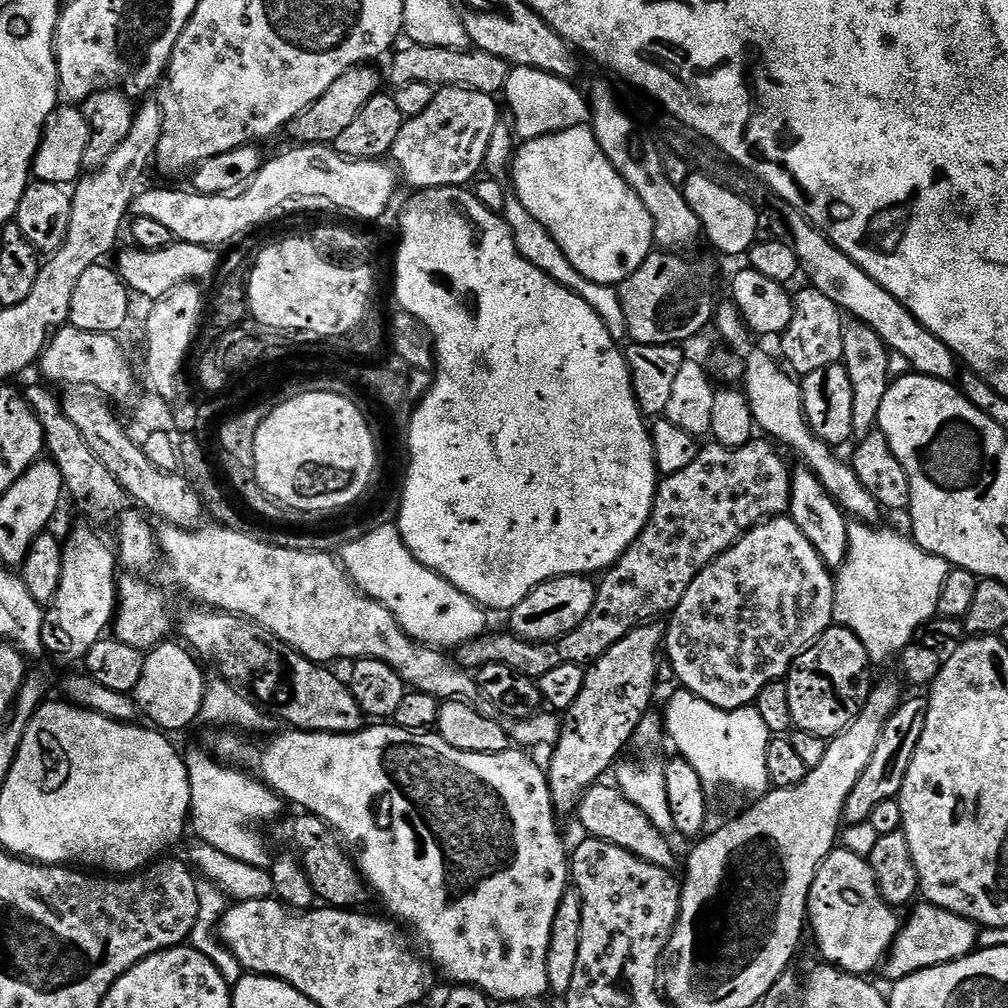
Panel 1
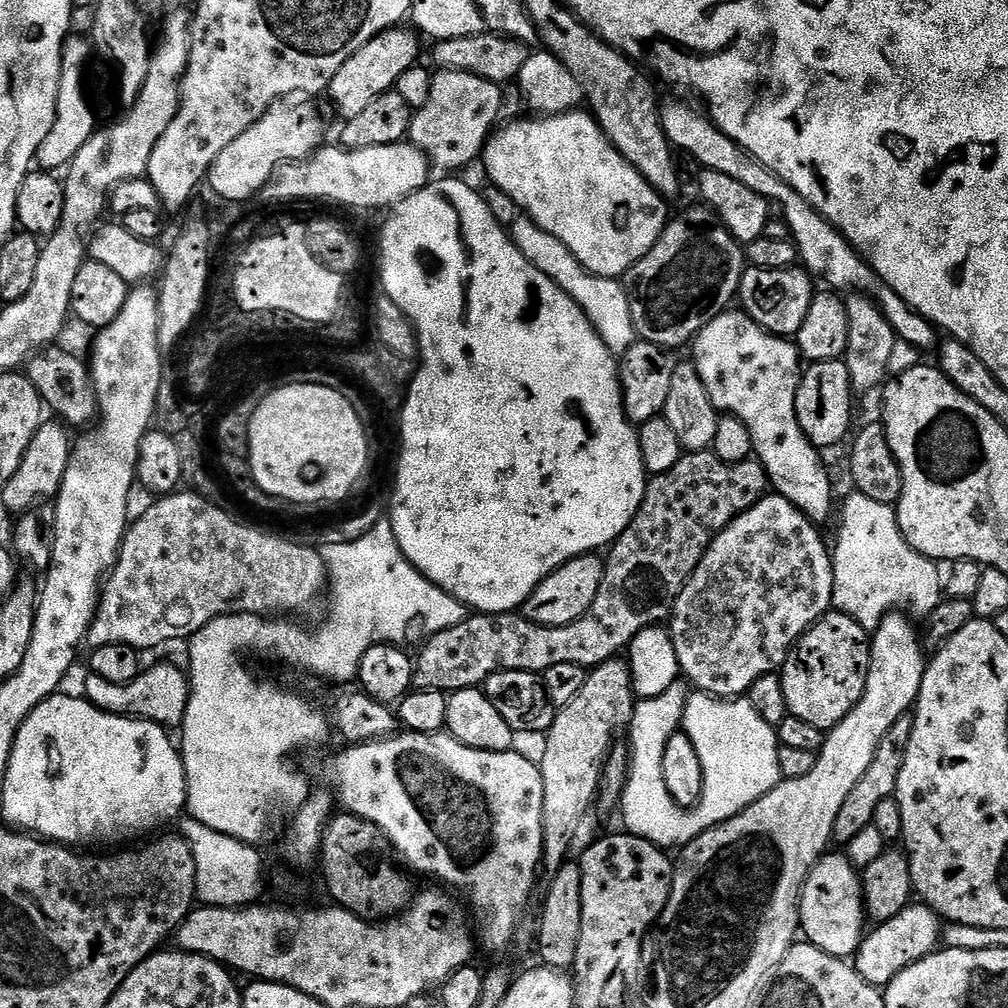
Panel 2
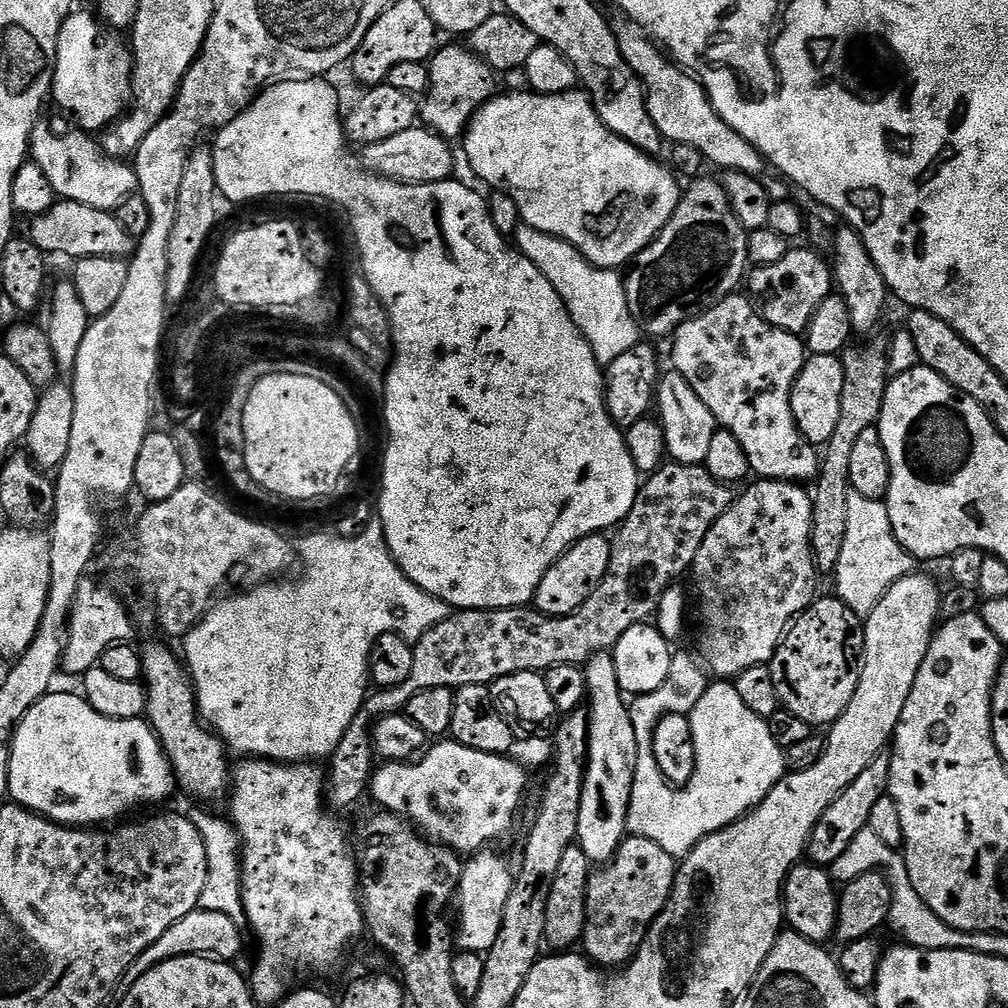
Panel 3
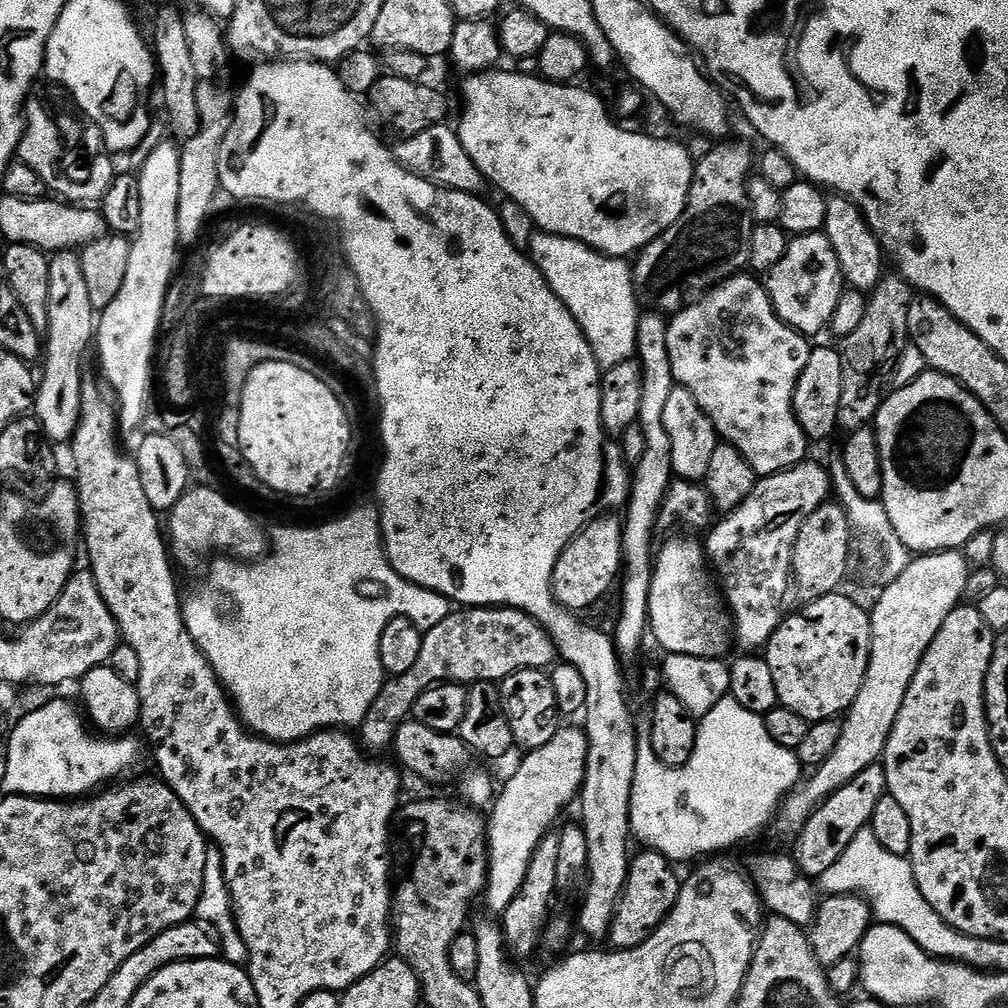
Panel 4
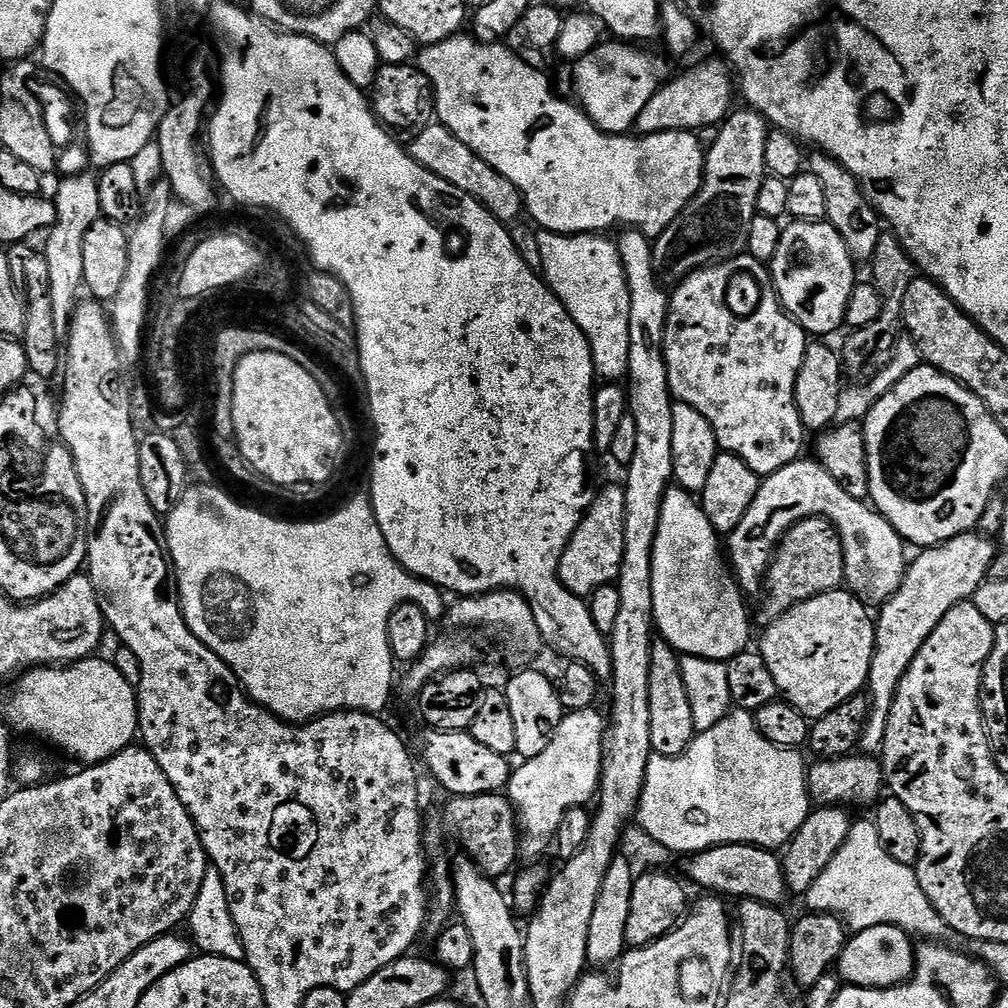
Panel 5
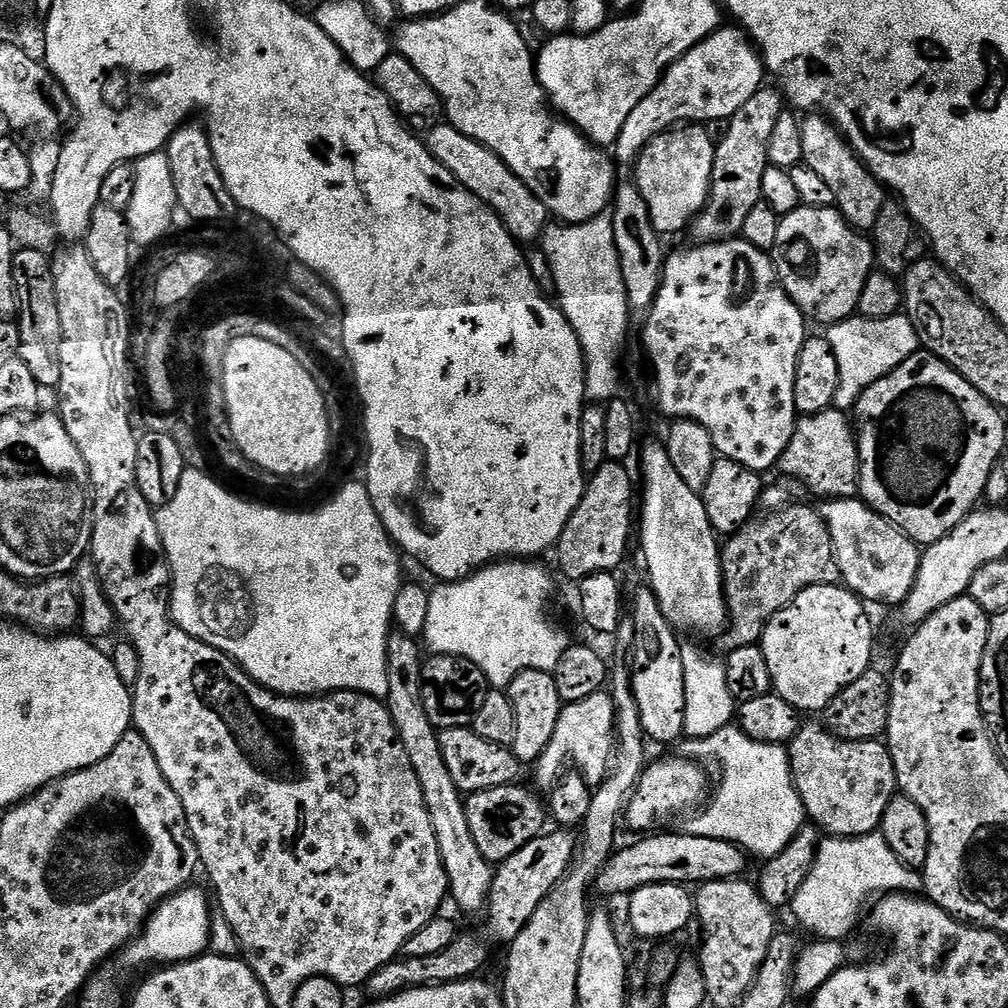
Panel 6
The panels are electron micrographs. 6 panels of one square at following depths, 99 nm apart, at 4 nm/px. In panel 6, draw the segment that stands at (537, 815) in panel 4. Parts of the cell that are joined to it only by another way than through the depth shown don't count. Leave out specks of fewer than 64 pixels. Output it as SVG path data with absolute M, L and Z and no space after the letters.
M607 691L590 694L590 698L582 702L565 704L558 718L558 726L554 726L554 738L550 746L546 746L546 750L534 765L537 784L535 787L551 789L561 779L567 760L573 760L577 764L573 765L589 786L599 786L610 771L617 744L616 711L611 695Z

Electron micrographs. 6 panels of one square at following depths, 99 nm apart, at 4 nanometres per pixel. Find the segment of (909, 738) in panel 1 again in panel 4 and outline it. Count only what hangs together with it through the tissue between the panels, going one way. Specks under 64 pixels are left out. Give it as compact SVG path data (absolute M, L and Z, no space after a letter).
M877 762L862 770L862 774L855 776L851 782L839 788L833 796L819 805L806 826L802 826L802 830L794 837L796 849L791 849L790 855L796 861L800 872L813 878L826 874L828 867L834 866L834 862L842 858L842 850L846 850L846 846L854 842L854 834L871 825L874 809L878 807L878 802L882 802L887 790L884 765Z

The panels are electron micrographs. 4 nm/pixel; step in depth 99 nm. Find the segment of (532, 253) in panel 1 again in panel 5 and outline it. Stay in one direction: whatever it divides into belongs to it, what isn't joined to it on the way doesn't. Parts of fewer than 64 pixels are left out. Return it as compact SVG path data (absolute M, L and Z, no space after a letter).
M540 230L536 237L542 253L542 279L586 334L597 377L604 382L623 381L630 362L630 290L619 247L604 234L567 236Z

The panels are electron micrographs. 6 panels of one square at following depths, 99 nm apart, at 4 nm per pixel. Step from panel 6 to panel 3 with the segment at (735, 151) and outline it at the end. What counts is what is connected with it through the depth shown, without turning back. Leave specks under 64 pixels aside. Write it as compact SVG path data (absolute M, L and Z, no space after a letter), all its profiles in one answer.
M693 179L680 197L680 204L674 210L668 225L659 236L636 257L631 265L632 273L627 273L626 287L630 314L636 319L641 333L648 336L671 337L687 320L708 312L718 302L733 295L740 283L745 283L749 271L748 229L738 222L732 209L730 198L719 179Z

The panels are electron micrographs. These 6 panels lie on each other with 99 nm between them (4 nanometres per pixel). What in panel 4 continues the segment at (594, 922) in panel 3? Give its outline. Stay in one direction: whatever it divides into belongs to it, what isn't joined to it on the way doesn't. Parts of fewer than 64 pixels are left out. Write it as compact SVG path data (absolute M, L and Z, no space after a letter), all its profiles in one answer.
M640 850L637 856L635 853L631 857L626 886L620 895L620 901L616 903L616 913L607 934L607 939L612 940L613 949L636 948L646 942L654 934L656 927L672 913L682 883L681 877L676 877L672 868L675 868L673 861L661 852Z

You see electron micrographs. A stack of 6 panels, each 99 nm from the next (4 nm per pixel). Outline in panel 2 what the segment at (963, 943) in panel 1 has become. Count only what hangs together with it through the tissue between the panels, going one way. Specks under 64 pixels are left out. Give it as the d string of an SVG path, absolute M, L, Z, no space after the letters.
M920 902L909 904L902 910L902 914L876 924L873 929L860 941L854 957L854 967L865 982L881 990L887 988L894 978L898 978L906 966L931 956L942 944L941 917Z

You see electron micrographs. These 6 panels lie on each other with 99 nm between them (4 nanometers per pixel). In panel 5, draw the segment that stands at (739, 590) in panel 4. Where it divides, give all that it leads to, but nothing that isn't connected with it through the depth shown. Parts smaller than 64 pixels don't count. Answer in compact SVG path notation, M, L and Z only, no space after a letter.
M801 458L763 477L758 498L754 498L750 510L746 510L746 518L742 518L726 538L727 559L745 593L751 594L763 585L776 545L797 522L809 516L823 516L838 530L844 547L847 587L864 605L883 606L900 589L910 563L909 557L904 557L905 540L871 503L850 498L820 463Z

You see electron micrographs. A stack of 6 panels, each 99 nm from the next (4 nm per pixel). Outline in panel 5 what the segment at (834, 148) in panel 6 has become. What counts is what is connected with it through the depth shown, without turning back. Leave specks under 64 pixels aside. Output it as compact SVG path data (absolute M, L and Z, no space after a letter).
M823 154L812 155L807 157L806 168L814 174L814 178L818 178L818 182L822 182L822 191L826 194L827 223L832 224L834 230L838 230L853 260L871 261L874 246L878 246L878 238L882 235L880 215L876 213L876 208L866 198L860 183L847 170Z

